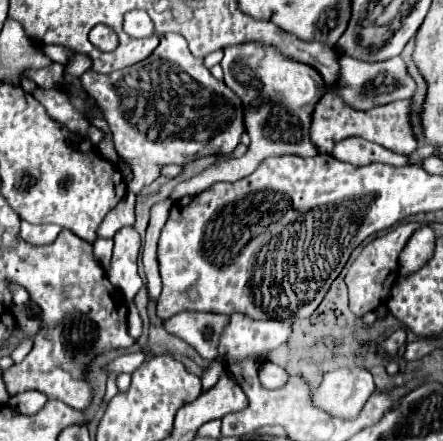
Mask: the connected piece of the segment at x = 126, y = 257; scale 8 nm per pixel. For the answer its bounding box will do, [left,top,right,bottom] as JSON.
[108,227,142,303]

